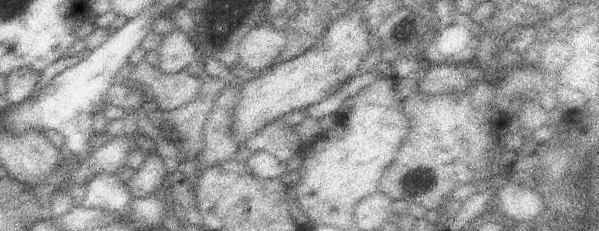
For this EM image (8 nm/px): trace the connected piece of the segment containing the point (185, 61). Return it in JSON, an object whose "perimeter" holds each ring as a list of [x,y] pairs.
{"perimeter":[[[180,29],[165,35],[158,49],[159,69],[167,74],[180,73],[200,59],[191,37]]]}

